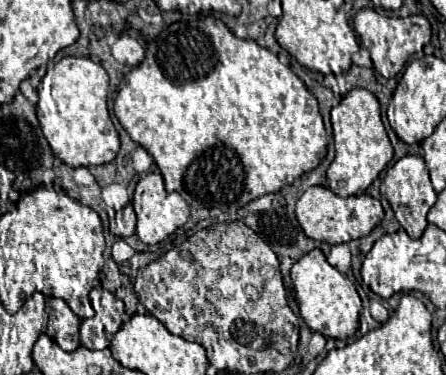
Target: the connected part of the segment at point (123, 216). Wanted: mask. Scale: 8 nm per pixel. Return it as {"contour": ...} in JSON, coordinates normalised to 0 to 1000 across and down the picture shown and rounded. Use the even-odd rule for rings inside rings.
{"contour":[[[294,547],[260,565],[251,621],[262,632],[291,632],[303,624],[303,563]]]}

